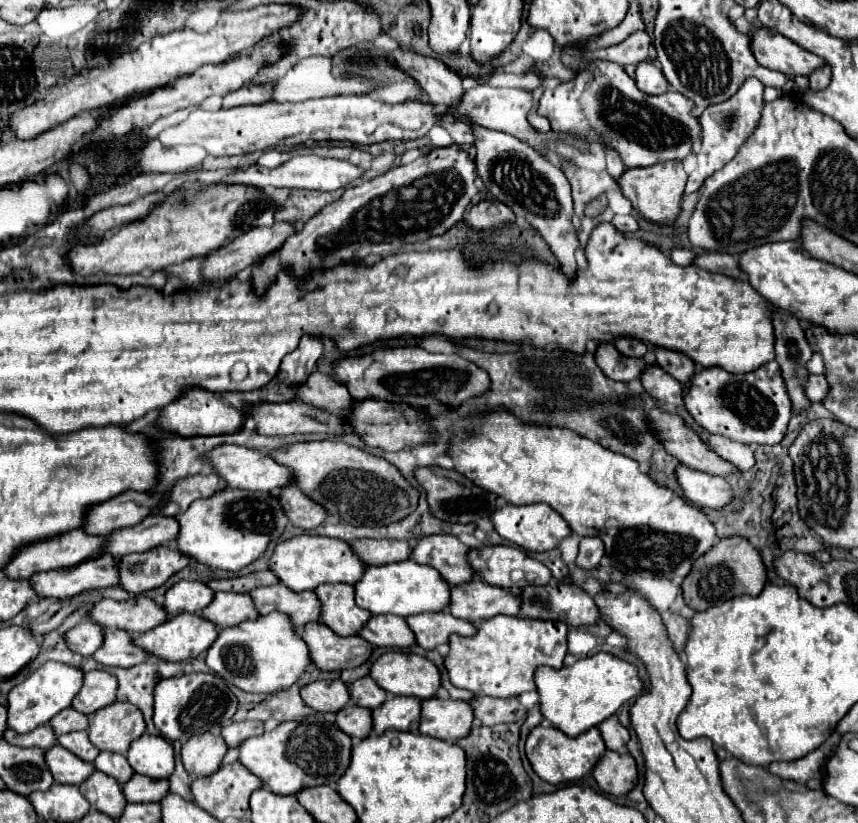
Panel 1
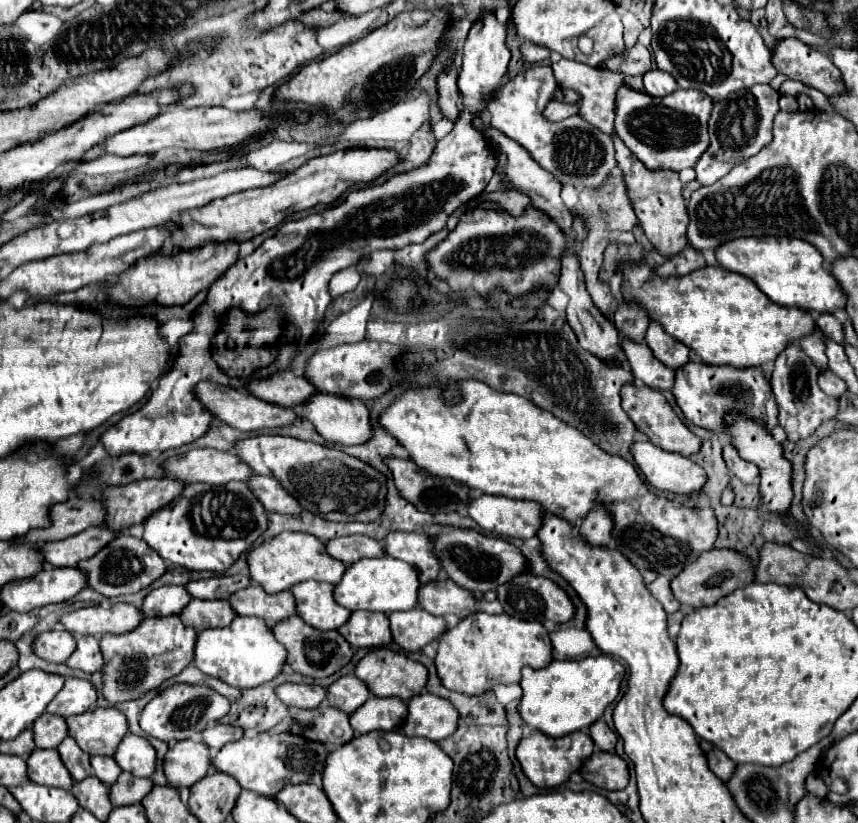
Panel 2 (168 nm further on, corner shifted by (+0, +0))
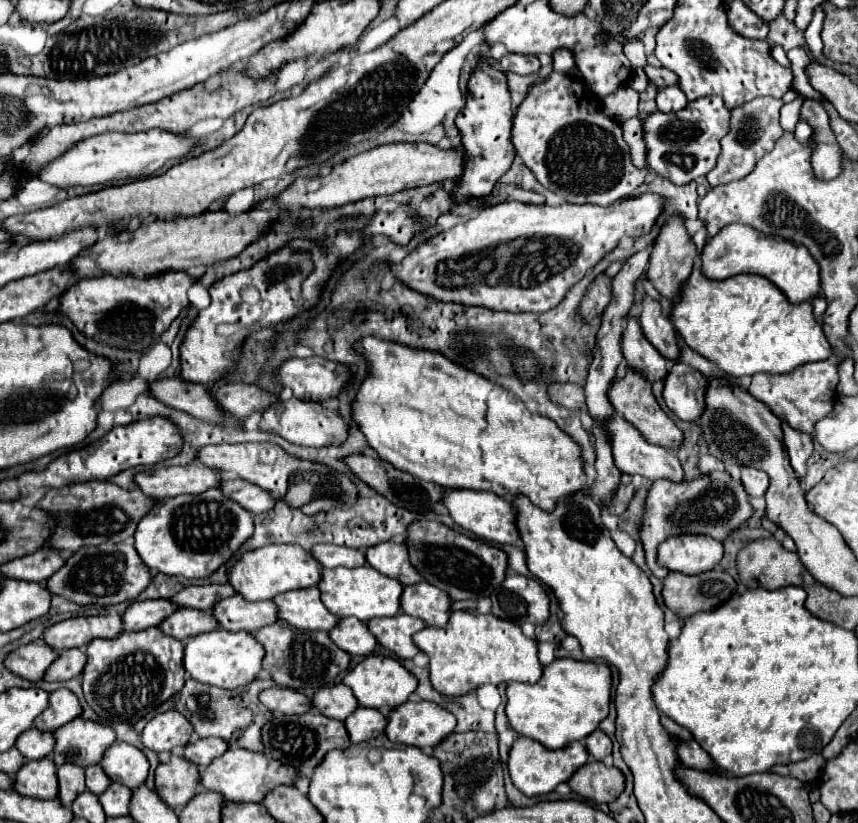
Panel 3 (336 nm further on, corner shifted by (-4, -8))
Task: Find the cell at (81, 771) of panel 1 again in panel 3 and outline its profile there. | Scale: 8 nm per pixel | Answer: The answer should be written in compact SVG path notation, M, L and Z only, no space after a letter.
M50 757L38 761L26 761L24 767L14 777L16 793L34 799L56 799L58 797L58 777L56 765Z

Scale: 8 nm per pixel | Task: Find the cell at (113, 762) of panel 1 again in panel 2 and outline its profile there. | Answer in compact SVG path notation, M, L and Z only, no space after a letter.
M94 755L92 757L92 771L94 775L104 781L106 785L116 783L116 779L120 777L120 767L116 767L116 759L114 757L104 757L104 755Z

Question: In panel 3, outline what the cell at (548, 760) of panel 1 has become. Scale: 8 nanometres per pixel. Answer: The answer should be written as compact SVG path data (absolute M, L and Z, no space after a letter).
M520 737L514 741L512 749L510 749L510 757L508 757L508 771L510 777L514 781L514 785L528 797L534 795L546 795L550 791L556 789L556 785L568 781L572 777L572 773L582 767L588 761L588 753L582 741L574 741L562 749L546 749L542 743L528 739L528 737Z

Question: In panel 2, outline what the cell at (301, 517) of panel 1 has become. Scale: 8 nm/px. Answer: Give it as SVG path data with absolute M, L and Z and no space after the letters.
M254 475L248 483L270 513L302 515L304 509L300 507L300 503L296 503L296 499L292 499L292 495L288 495L288 491L284 491L284 487L276 483L276 479Z

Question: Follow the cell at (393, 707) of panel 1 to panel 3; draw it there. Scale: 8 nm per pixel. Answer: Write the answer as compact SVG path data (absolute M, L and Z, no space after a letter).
M358 707L346 721L346 731L350 735L352 743L362 743L368 739L374 739L384 733L386 729L386 715L378 709L364 709Z

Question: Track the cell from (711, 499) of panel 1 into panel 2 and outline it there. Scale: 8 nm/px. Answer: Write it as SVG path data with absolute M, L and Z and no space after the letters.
M638 441L632 447L632 455L646 475L648 483L660 491L674 495L700 493L708 481L706 471L692 459L678 453L668 453L650 441Z

